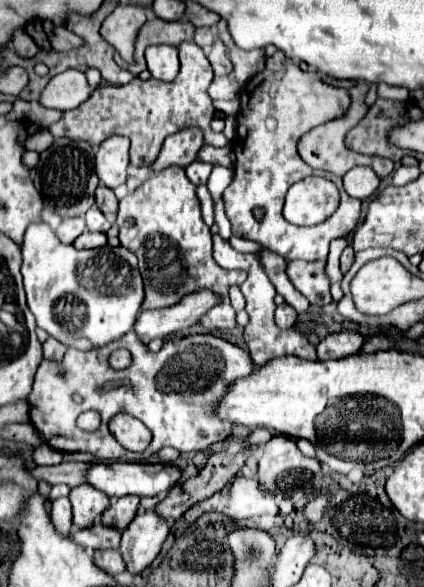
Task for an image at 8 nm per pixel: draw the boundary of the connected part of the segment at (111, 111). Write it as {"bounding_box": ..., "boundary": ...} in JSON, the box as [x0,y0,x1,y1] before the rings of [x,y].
{"bounding_box":[49,41,227,165],"boundary":[[[183,41],[183,45],[177,45],[177,49],[181,59],[181,71],[175,81],[159,83],[155,79],[143,81],[135,77],[125,87],[101,85],[77,109],[65,111],[65,115],[55,125],[49,127],[49,133],[53,137],[81,139],[89,143],[101,143],[111,135],[125,135],[131,141],[131,151],[129,151],[131,165],[153,163],[161,149],[163,139],[187,127],[199,127],[203,131],[205,145],[213,145],[213,147],[227,145],[225,135],[215,133],[209,125],[215,113],[213,101],[207,95],[207,87],[213,79],[213,69],[203,49],[193,41]]]}

